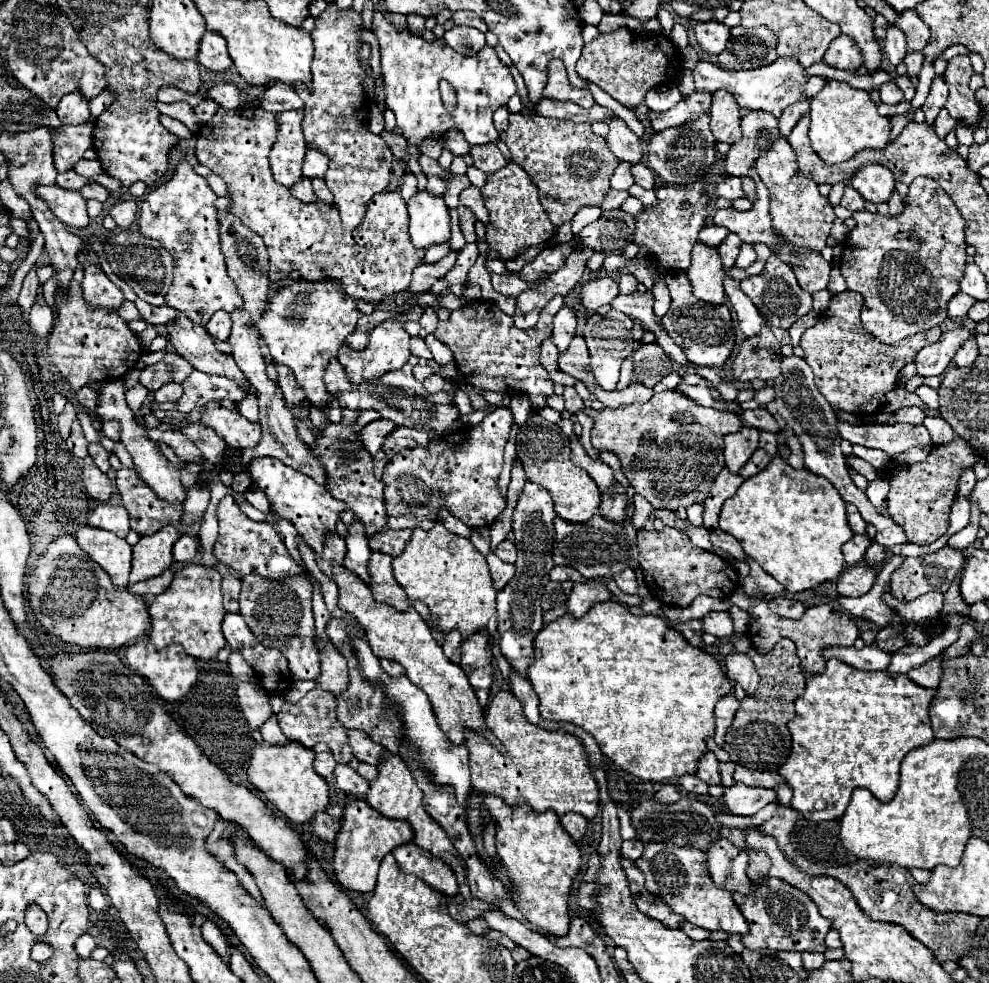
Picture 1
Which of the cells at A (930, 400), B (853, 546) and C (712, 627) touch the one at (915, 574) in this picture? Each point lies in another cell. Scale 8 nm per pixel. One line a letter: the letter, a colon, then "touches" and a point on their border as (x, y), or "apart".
A: apart
B: apart
C: apart

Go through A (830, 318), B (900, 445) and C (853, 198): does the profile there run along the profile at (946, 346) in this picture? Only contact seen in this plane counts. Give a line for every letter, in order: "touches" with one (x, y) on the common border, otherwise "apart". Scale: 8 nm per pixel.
A: touches (927, 345)
B: apart
C: apart

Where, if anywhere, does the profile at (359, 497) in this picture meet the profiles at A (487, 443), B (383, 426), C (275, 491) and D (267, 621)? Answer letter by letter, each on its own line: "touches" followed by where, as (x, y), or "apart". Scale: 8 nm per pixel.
A: touches (384, 503)
B: touches (363, 446)
C: touches (335, 497)
D: apart

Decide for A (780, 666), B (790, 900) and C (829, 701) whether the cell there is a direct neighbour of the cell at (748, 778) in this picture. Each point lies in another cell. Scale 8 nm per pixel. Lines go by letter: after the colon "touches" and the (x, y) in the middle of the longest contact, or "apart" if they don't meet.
A: touches (756, 769)
B: apart
C: touches (781, 776)

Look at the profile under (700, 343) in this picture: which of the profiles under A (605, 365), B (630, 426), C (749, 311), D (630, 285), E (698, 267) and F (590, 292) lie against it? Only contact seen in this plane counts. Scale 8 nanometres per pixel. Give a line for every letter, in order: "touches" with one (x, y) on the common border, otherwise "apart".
A: apart
B: apart
C: touches (732, 312)
D: apart
E: touches (697, 297)
F: apart

